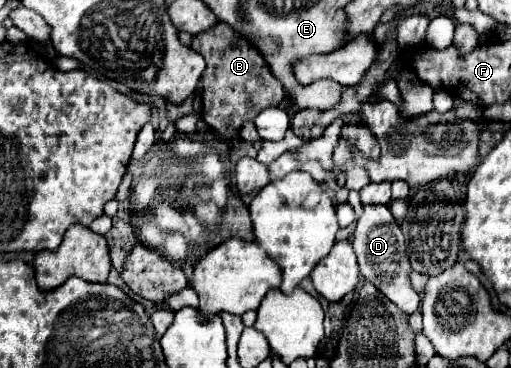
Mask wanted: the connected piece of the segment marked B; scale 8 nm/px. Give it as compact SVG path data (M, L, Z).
M218 21L208 31L194 35L190 47L206 59L206 69L202 73L200 97L202 97L202 117L220 135L232 137L232 147L238 149L244 141L238 137L246 121L254 121L260 111L279 106L285 98L280 81L273 75L262 53L242 35L238 35L228 23Z

